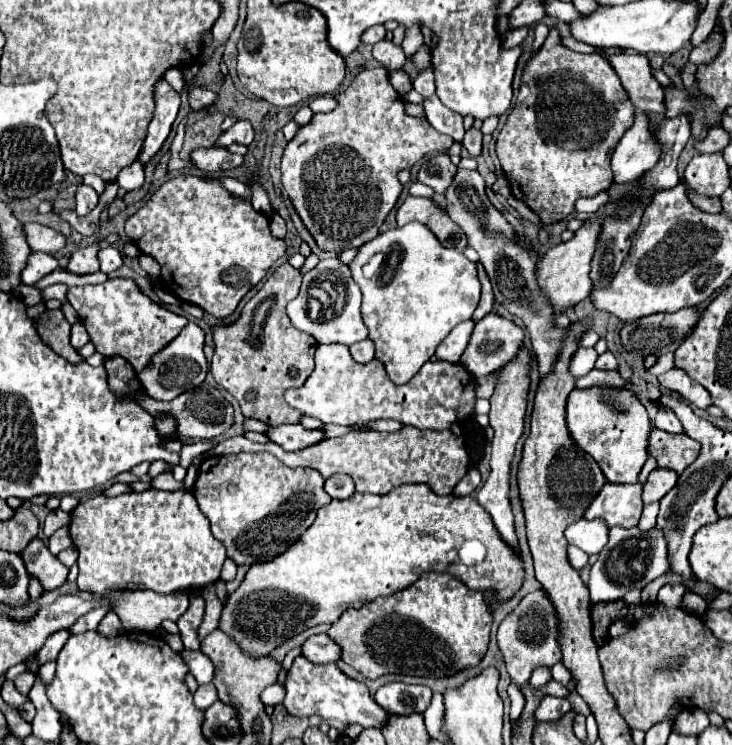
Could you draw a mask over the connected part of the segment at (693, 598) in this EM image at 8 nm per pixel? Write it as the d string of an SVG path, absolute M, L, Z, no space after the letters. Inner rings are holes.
M686 592L682 601L682 608L690 614L701 615L707 610L708 605L700 595Z

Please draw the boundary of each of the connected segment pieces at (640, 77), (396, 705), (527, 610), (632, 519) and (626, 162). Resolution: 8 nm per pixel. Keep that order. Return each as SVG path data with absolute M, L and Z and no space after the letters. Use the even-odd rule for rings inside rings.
M604 51L598 53L604 59L608 59L608 63L614 67L636 111L658 113L658 115L664 113L664 89L652 77L646 55L634 55L634 53L608 55Z
M388 683L374 695L374 701L390 715L424 713L424 709L430 705L430 699L432 691L428 687L406 683Z
M544 591L528 593L522 599L522 603L502 621L498 629L498 645L504 653L508 675L516 685L526 683L536 667L542 667L542 665L552 667L554 663L562 661L562 653L556 641L556 631L558 631L558 619Z
M606 483L602 491L596 495L596 499L586 509L584 517L604 519L610 527L634 527L638 525L638 519L642 515L642 485L612 485Z
M640 113L612 153L612 185L626 185L640 179L658 159L660 147L652 137L650 121L646 113Z

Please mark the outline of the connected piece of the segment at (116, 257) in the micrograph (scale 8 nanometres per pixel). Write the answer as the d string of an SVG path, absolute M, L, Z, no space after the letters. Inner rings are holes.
M102 247L98 251L98 263L102 273L110 273L122 265L122 253L116 247Z

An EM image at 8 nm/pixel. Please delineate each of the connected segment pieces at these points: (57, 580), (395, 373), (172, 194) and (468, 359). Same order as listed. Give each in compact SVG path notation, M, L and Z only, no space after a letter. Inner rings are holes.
M32 539L26 547L26 551L22 551L22 559L24 559L26 571L32 577L36 577L46 591L58 589L66 583L68 567L62 565L58 561L58 557L54 557L48 551L48 547L42 543L42 539Z
M408 223L402 229L380 233L358 251L348 267L364 295L362 319L370 331L368 337L374 341L376 359L386 367L388 377L396 385L404 385L434 357L442 339L458 323L472 317L482 289L476 265L462 253L444 249L422 223ZM376 253L382 253L384 261L374 277L366 279L362 267Z
M178 175L166 181L136 215L126 219L126 235L142 253L152 255L160 263L160 283L168 291L182 301L202 307L216 319L232 315L240 299L258 285L274 261L286 253L286 243L272 237L270 221L264 213L254 211L248 201L232 197L218 179L196 175Z
M490 313L480 323L476 323L474 333L470 337L470 343L468 343L462 359L464 359L466 369L468 369L470 375L474 375L474 377L490 375L494 371L502 369L506 363L514 361L522 343L524 343L524 331L518 325L514 325L512 321L508 321L508 319L504 319L496 313Z

